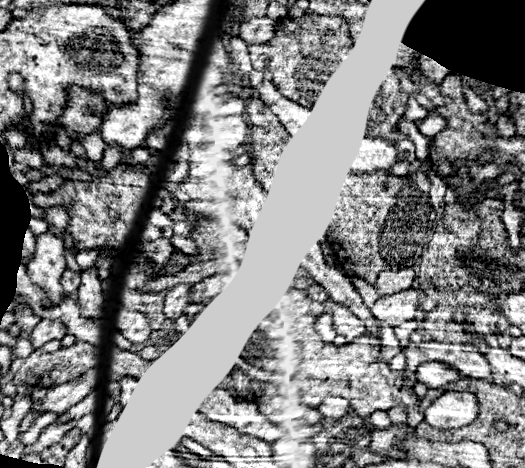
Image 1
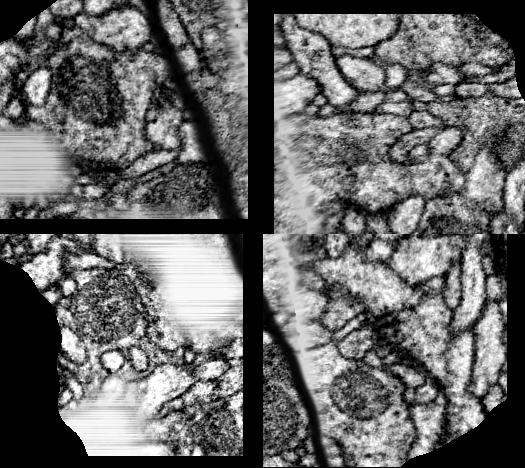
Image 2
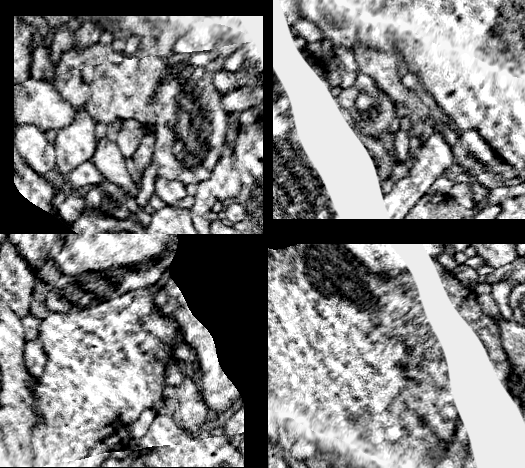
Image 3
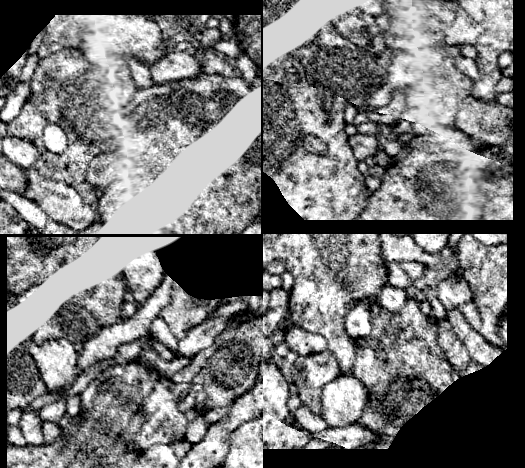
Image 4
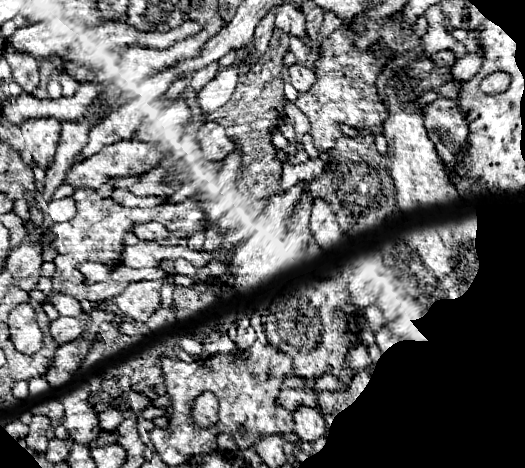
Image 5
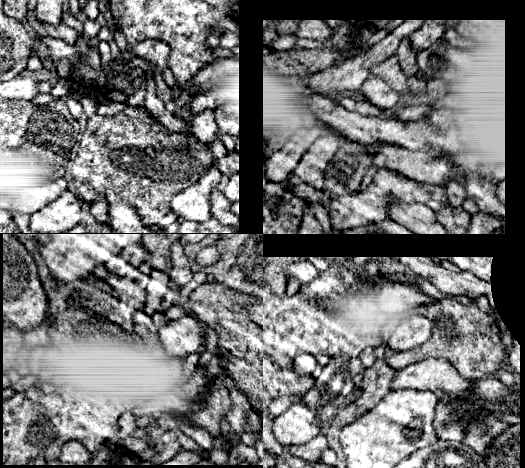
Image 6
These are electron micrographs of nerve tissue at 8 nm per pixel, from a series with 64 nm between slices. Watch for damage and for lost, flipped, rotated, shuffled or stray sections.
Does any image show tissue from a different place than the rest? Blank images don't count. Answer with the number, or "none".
3

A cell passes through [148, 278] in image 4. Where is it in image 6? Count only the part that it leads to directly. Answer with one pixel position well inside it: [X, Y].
[194, 203]

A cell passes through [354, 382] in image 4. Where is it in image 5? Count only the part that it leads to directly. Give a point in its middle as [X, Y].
[45, 39]

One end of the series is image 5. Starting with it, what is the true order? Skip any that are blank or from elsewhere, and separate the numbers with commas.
5, 1, 6, 2, 4

